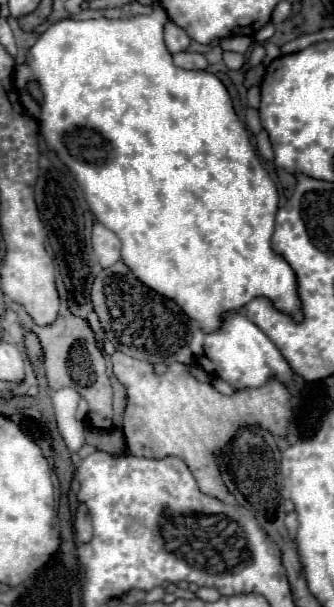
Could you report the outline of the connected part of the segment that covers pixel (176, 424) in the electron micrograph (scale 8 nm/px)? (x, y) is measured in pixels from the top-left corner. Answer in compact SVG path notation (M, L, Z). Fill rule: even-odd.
M113 353L113 373L127 391L127 407L123 415L123 435L127 451L133 457L163 459L175 455L187 463L199 489L223 501L229 489L223 481L221 463L225 459L225 447L237 435L241 427L261 427L275 437L287 437L289 423L293 419L291 393L283 383L271 379L259 389L241 389L227 397L199 383L189 375L187 365L171 363L165 375L155 375L149 361L137 361L123 353Z

